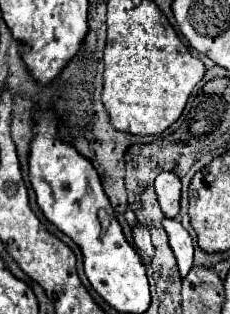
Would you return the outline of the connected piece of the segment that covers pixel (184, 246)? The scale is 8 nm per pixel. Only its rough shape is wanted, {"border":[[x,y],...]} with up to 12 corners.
{"border":[[165,219],[181,277],[193,265],[193,241],[179,221]]}

